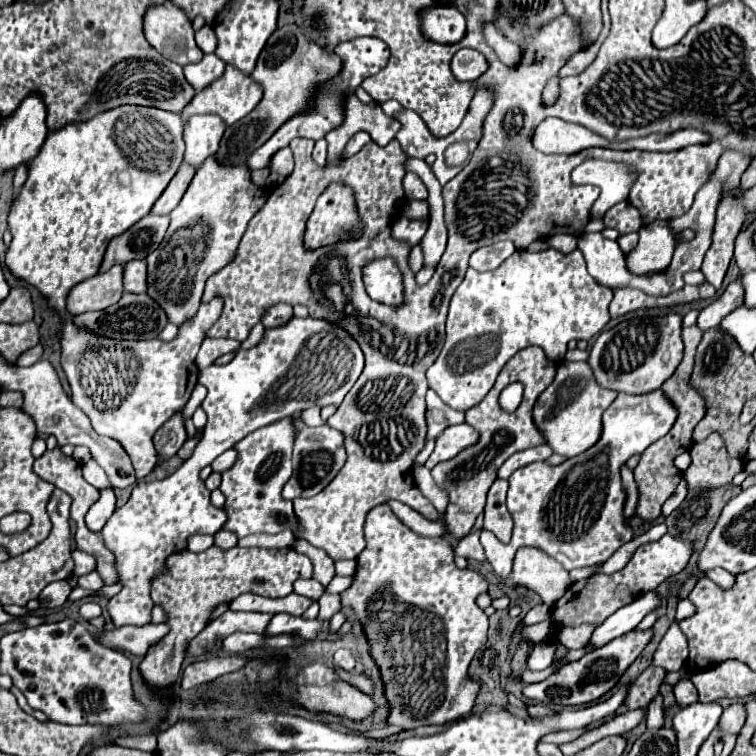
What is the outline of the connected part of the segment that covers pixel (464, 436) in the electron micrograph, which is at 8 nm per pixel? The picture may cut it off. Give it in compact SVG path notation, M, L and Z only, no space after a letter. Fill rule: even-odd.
M460 424L460 426L448 426L438 438L436 438L436 448L430 454L426 468L434 468L438 462L444 462L448 458L458 456L466 446L474 446L478 442L478 430L474 430L470 424Z

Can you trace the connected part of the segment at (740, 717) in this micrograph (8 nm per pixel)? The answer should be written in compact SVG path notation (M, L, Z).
M736 702L736 704L730 704L728 708L724 708L718 728L726 730L730 734L738 734L742 730L744 722L746 722L746 708L742 702Z

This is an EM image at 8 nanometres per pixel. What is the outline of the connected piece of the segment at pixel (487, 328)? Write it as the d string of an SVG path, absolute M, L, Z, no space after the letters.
M554 248L538 254L516 250L496 270L476 272L468 268L464 282L458 286L450 300L446 342L436 362L428 368L428 384L448 406L466 412L488 394L504 364L518 350L526 346L540 346L548 358L562 360L570 340L590 340L592 336L600 334L600 330L610 320L608 307L612 298L613 291L610 288L590 278L580 250L574 250L572 254L562 254Z

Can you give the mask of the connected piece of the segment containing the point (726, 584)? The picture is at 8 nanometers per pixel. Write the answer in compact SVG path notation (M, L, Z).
M714 568L714 570L706 570L704 576L708 576L710 580L714 580L718 586L722 588L730 588L734 584L734 576L728 572L728 570L722 570L722 568Z

